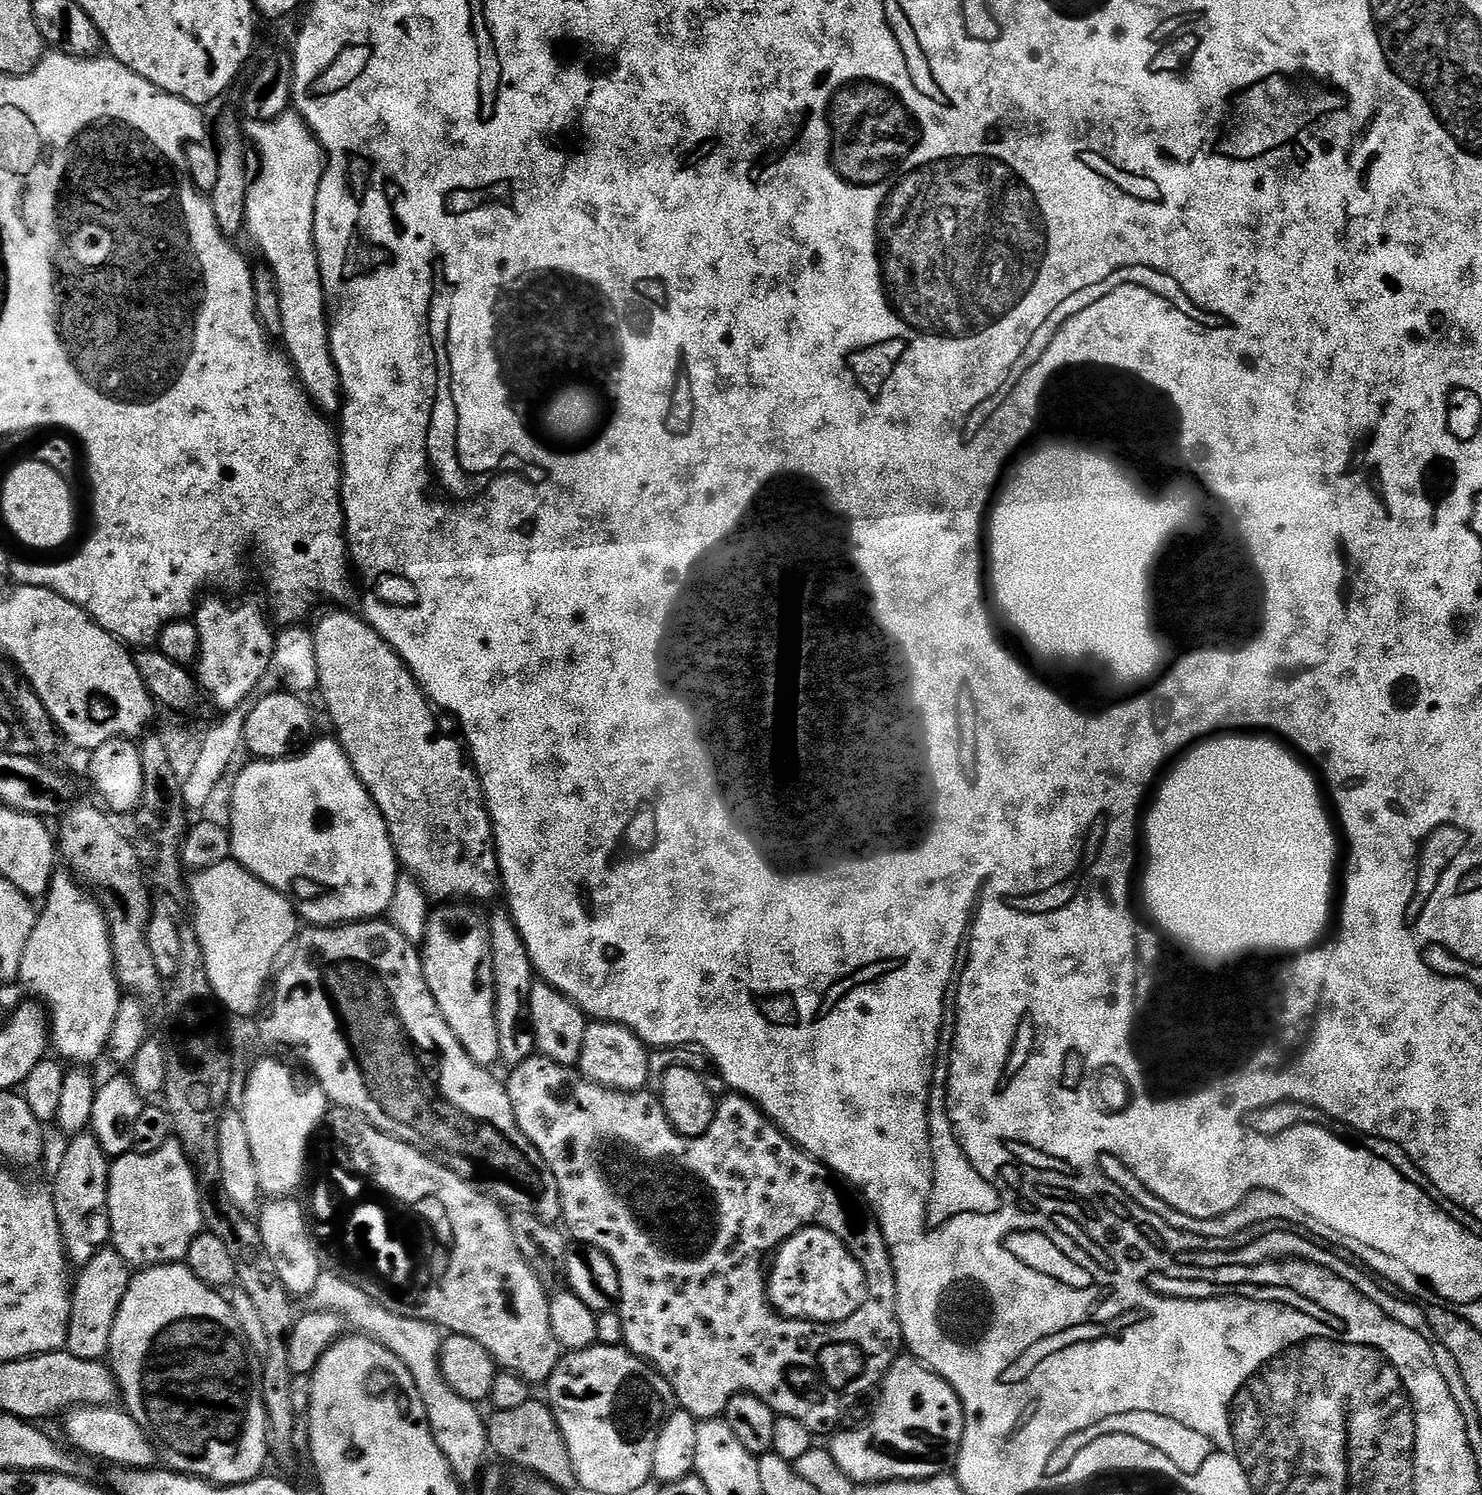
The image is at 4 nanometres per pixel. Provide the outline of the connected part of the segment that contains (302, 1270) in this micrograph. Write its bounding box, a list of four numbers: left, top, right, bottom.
[258,1198,322,1298]

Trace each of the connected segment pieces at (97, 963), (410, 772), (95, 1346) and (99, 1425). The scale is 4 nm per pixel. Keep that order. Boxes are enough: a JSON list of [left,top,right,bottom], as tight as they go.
[[18,870,122,1066],[311,610,502,902],[65,1246,132,1361],[63,1406,158,1470]]

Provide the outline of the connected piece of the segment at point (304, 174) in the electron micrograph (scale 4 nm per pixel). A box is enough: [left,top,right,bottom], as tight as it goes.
[244,110,342,415]

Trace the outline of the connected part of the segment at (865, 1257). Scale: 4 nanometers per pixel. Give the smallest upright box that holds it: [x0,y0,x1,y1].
[506,1054,905,1434]

